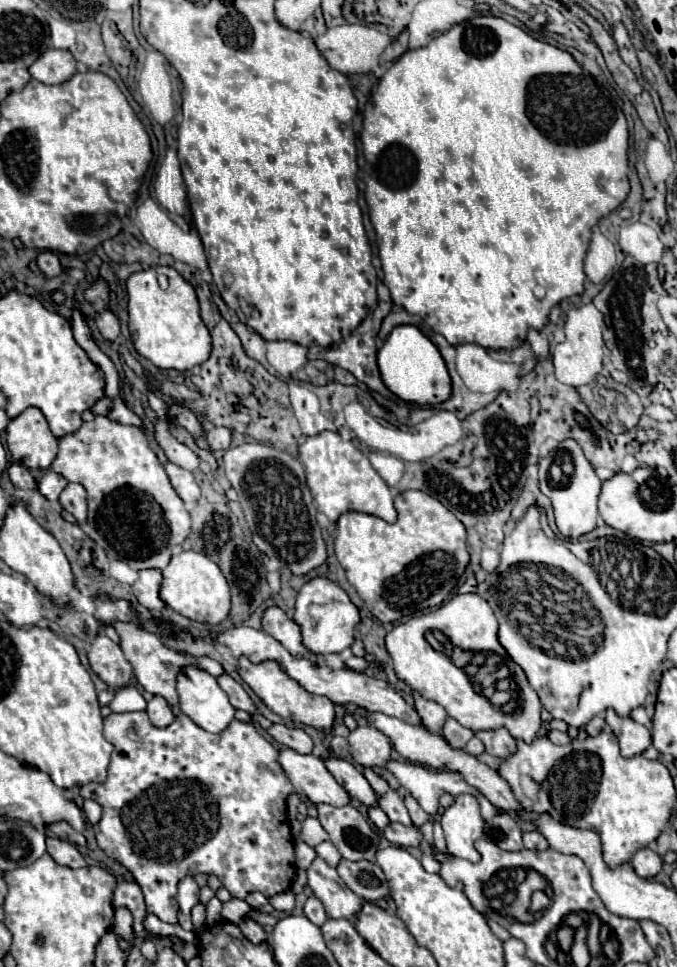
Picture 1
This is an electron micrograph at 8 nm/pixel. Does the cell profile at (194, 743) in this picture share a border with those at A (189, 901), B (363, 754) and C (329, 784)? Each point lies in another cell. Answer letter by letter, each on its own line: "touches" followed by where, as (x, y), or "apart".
A: touches (177, 890)
B: apart
C: touches (284, 770)

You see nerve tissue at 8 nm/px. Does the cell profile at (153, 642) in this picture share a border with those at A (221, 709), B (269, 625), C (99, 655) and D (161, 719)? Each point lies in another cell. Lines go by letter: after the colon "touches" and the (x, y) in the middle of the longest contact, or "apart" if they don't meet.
A: touches (175, 683)
B: apart
C: touches (126, 658)
D: touches (165, 700)

